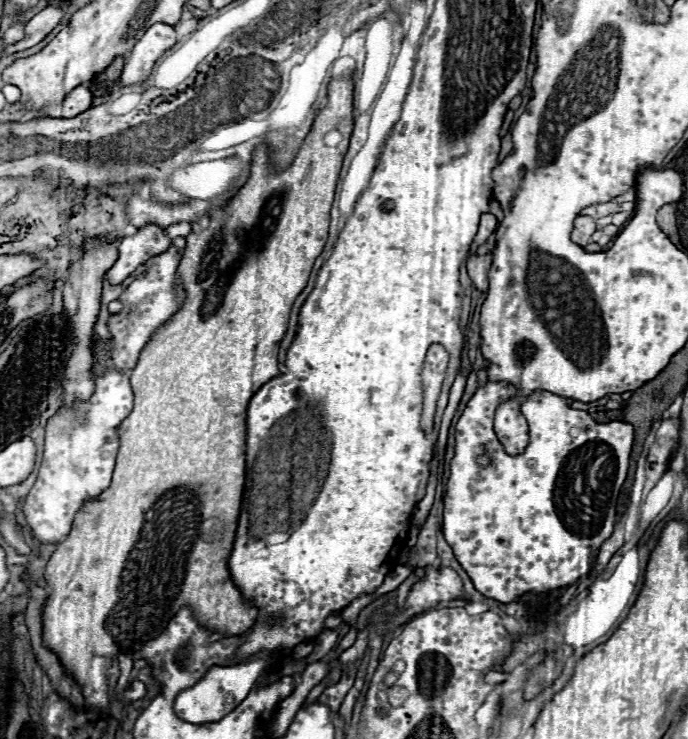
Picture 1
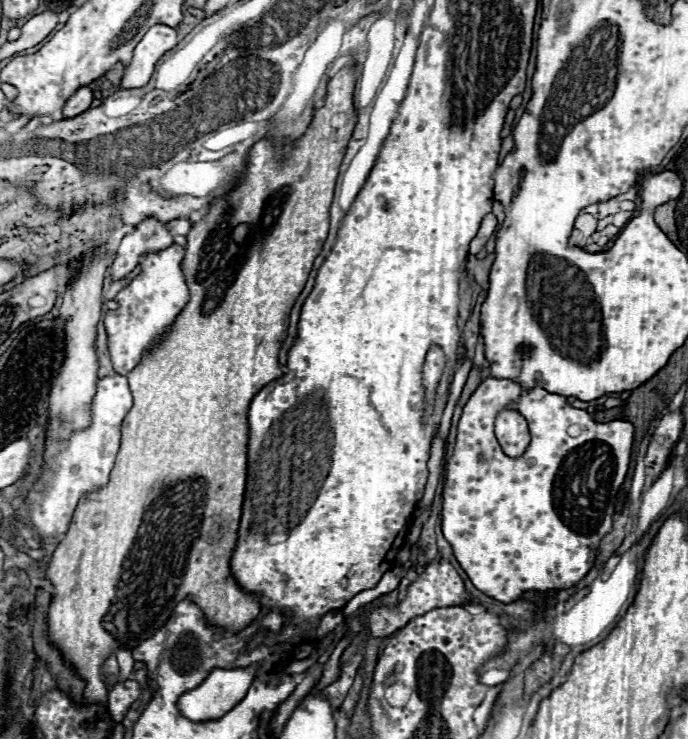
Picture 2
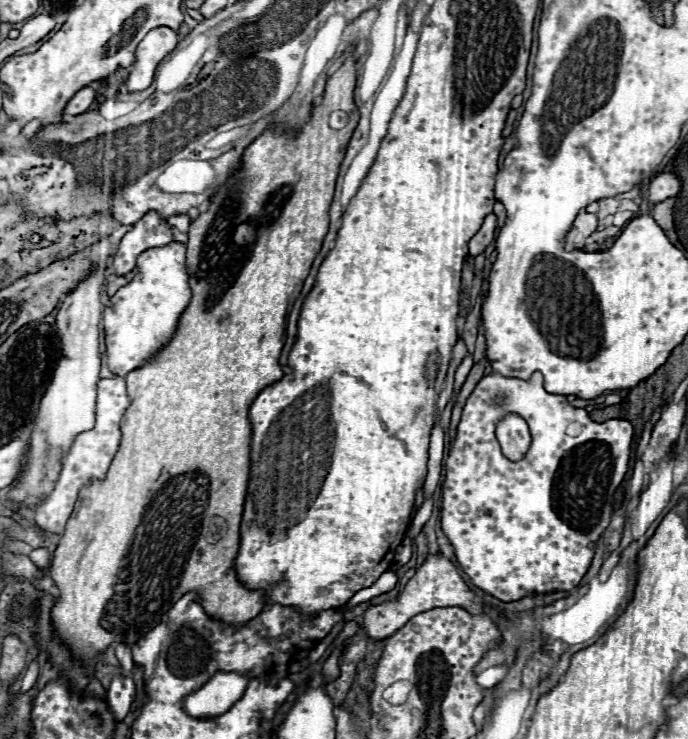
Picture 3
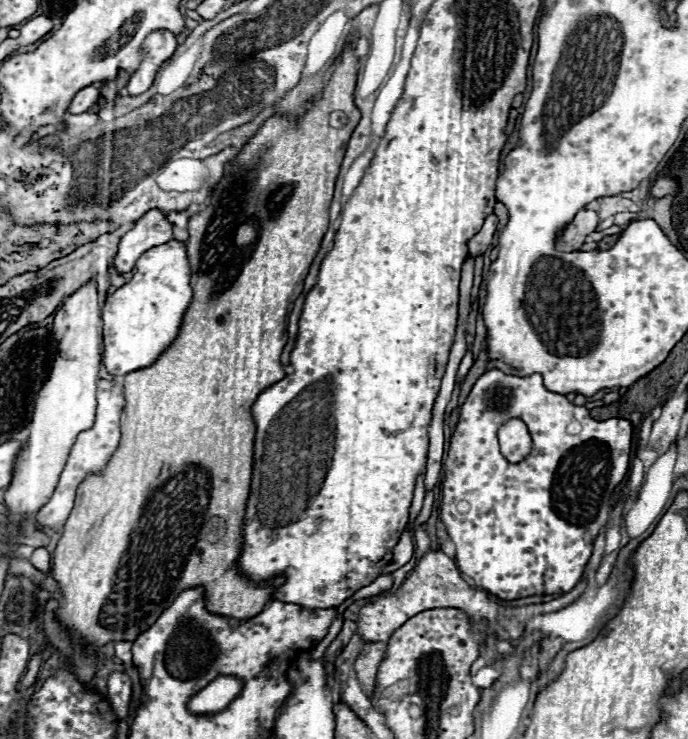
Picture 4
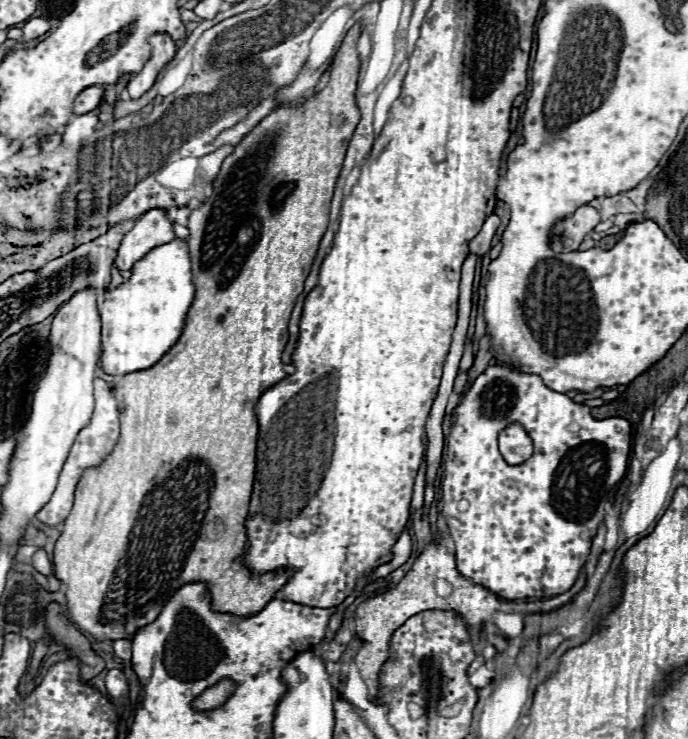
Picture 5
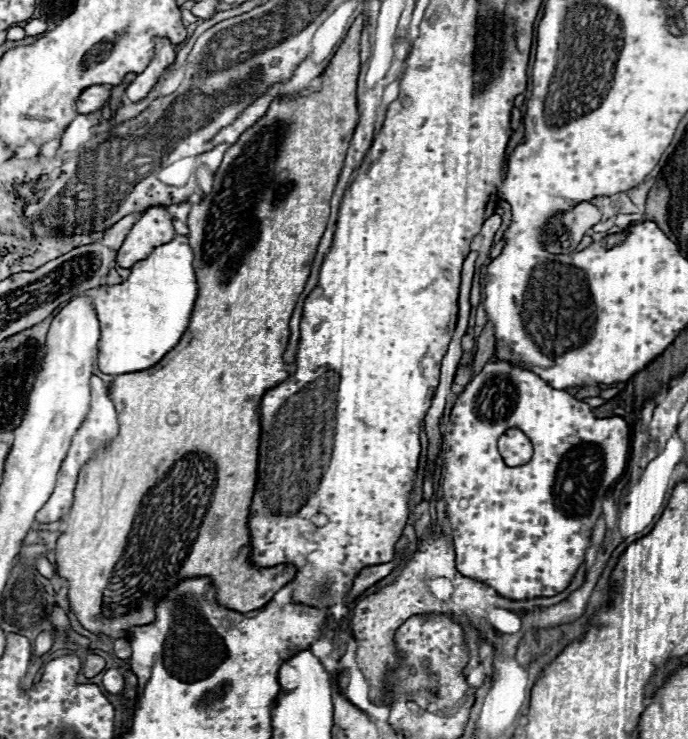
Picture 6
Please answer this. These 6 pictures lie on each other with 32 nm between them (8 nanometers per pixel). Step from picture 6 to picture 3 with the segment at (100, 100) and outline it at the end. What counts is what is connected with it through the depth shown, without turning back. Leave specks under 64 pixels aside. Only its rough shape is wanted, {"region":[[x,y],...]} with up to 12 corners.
{"region":[[90,86],[78,90],[68,102],[66,114],[82,114],[96,100]]}

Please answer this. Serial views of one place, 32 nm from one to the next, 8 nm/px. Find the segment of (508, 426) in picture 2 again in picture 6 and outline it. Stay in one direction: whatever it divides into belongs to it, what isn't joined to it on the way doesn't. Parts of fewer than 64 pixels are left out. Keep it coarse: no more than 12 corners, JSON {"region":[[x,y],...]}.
{"region":[[518,428],[500,438],[508,466],[522,466],[532,456],[530,440]]}

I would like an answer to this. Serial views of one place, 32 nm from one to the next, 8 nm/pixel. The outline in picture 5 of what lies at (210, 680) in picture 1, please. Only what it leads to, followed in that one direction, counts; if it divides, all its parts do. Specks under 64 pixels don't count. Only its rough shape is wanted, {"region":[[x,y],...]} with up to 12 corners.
{"region":[[220,680],[198,700],[194,708],[216,708],[234,692],[234,682]]}

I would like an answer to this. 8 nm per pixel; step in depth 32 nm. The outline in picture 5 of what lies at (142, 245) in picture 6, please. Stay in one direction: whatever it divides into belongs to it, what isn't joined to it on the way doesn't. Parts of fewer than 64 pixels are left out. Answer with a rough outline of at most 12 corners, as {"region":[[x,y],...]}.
{"region":[[152,208],[124,236],[114,264],[130,270],[174,240],[166,210]]}

